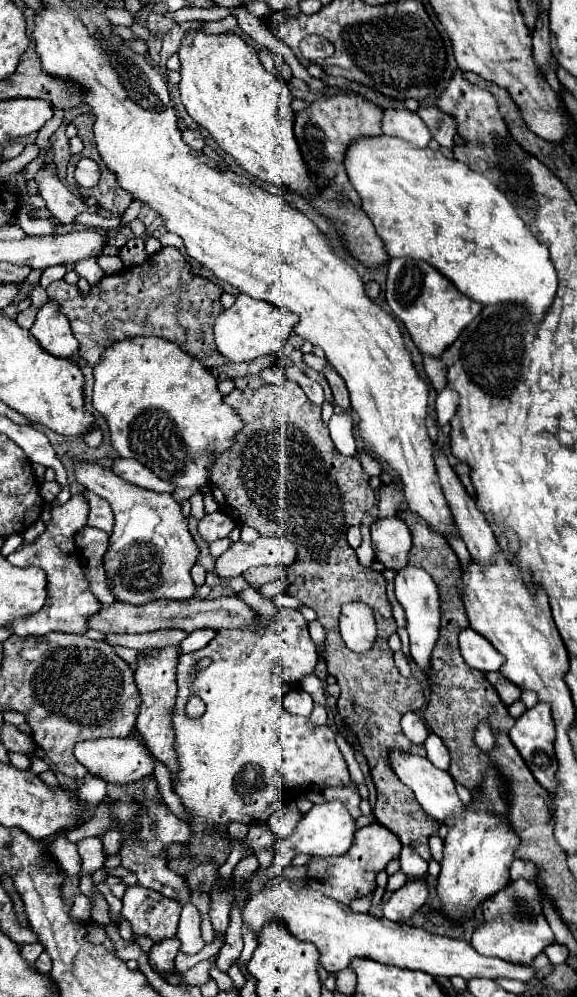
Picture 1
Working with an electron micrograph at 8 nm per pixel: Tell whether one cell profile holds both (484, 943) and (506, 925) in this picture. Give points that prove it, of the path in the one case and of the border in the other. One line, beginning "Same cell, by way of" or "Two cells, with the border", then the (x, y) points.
Same cell, by way of (496, 935)

